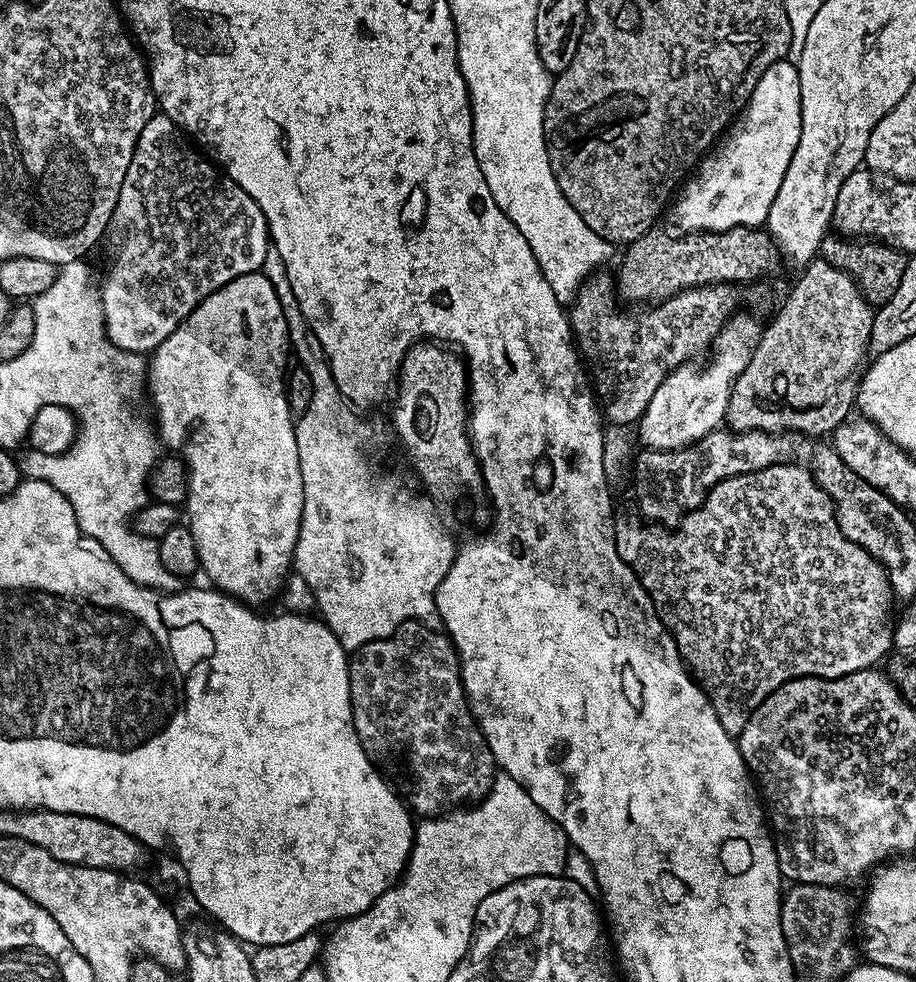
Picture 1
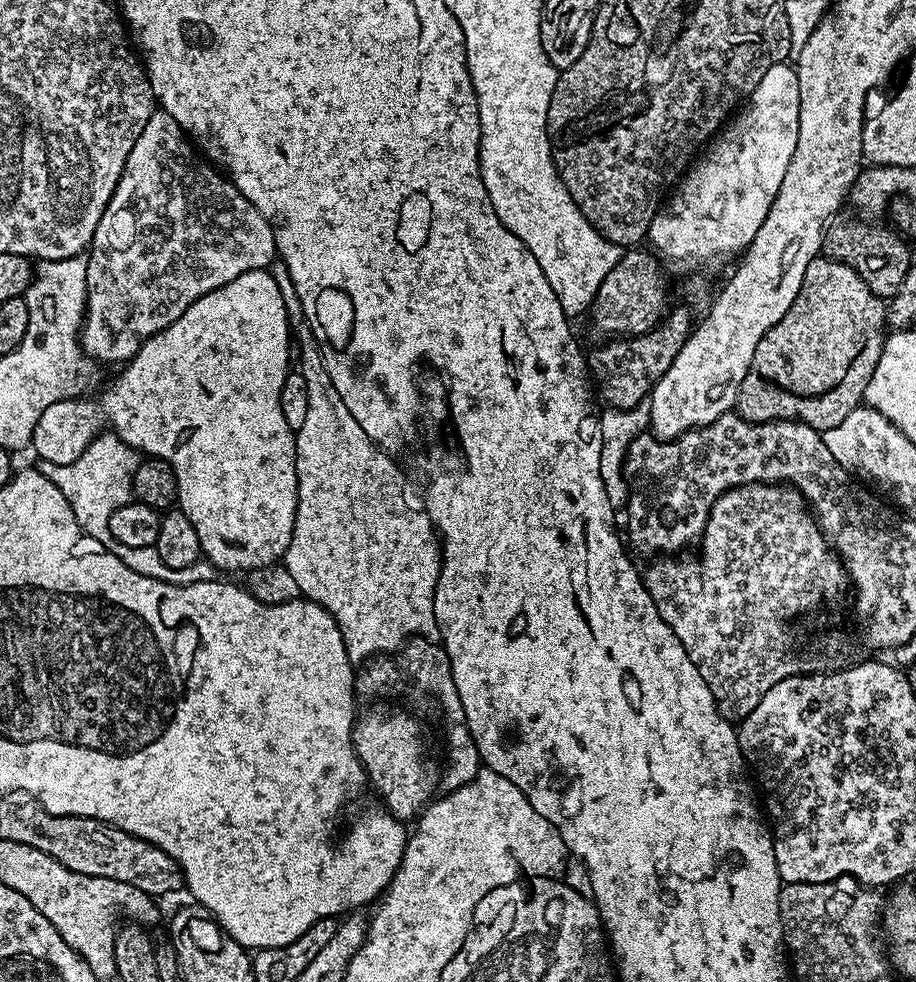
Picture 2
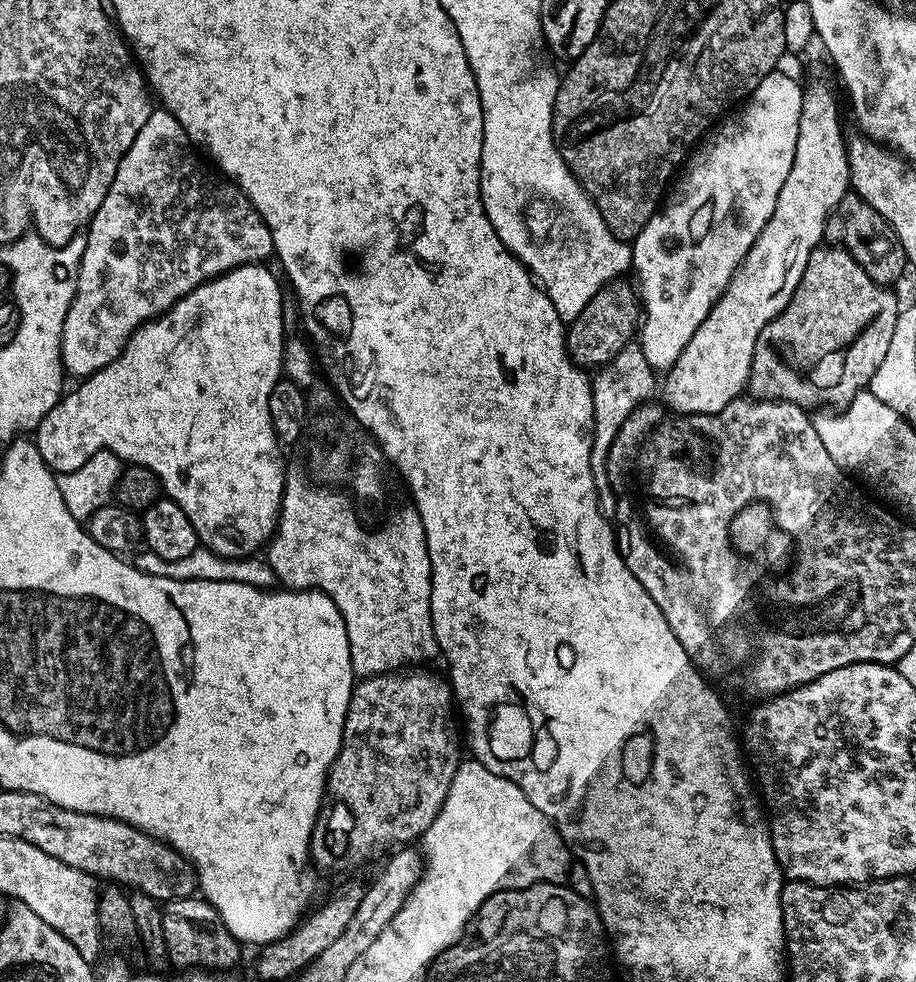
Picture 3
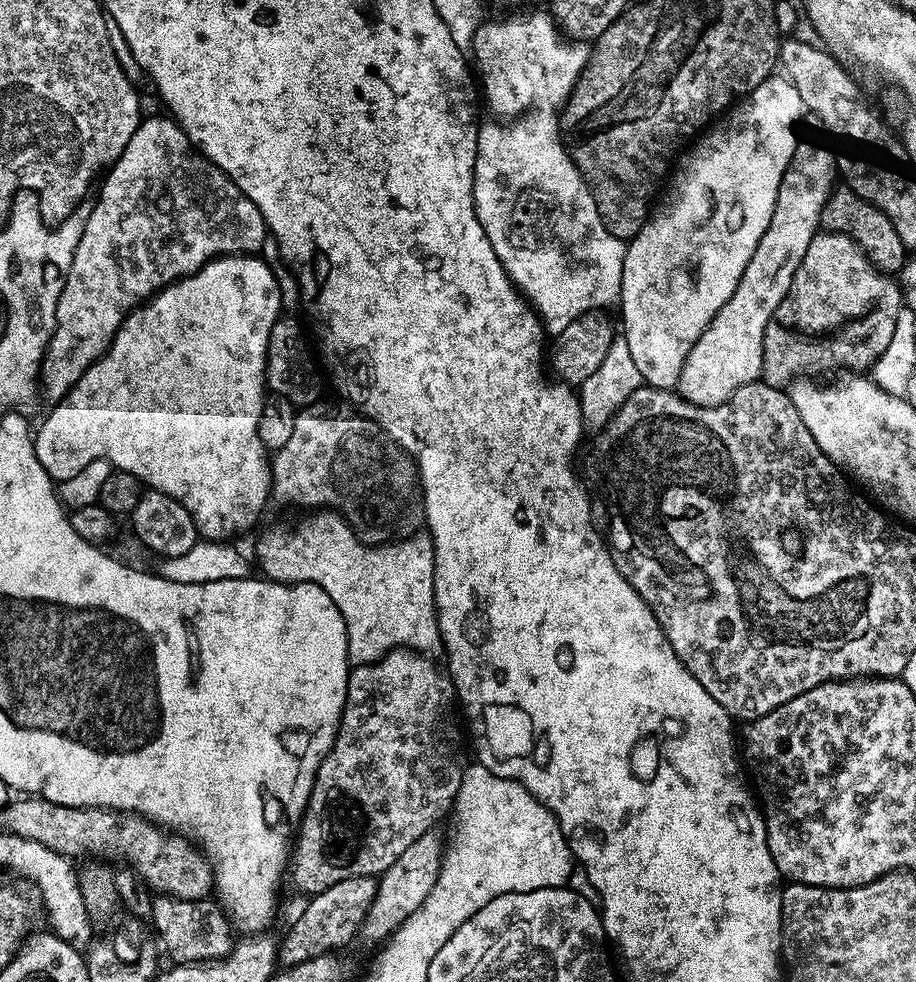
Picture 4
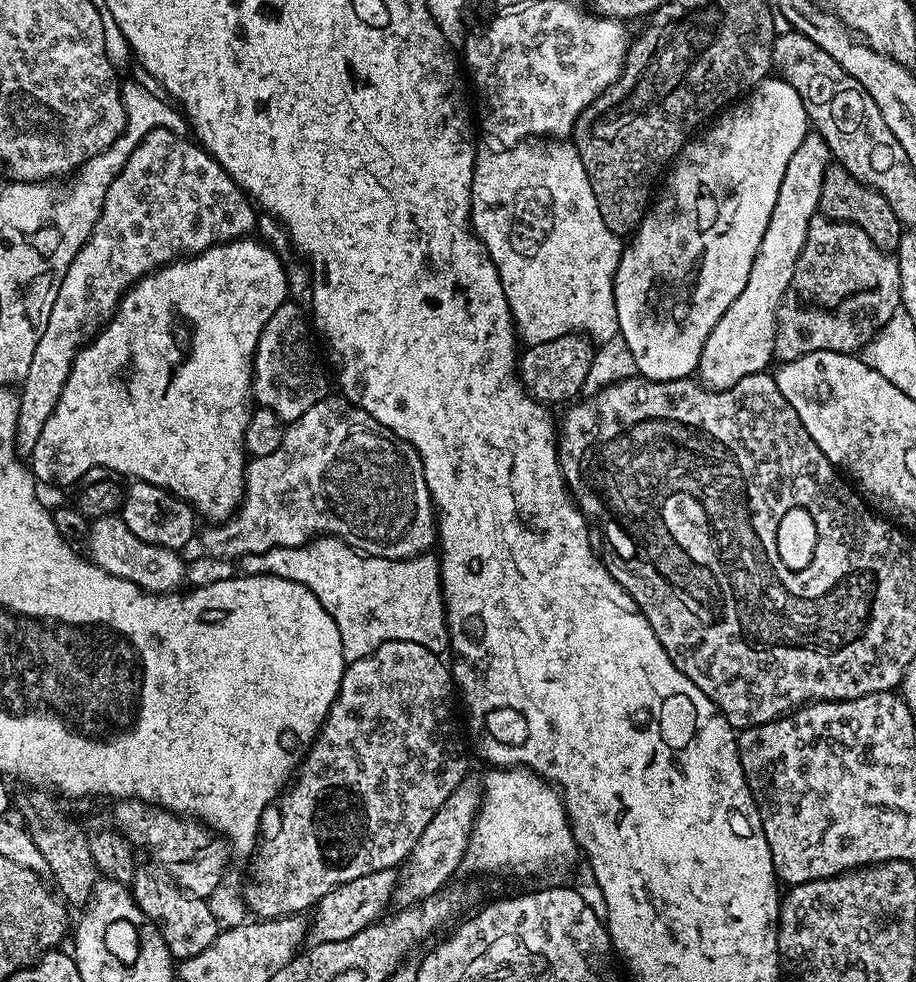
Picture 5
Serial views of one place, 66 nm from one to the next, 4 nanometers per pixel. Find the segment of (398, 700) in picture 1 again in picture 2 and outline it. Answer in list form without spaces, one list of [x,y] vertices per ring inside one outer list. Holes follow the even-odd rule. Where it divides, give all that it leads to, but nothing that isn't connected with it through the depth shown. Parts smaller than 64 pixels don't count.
[[[413,638],[403,648],[391,653],[381,654],[371,662],[365,663],[355,673],[354,692],[357,697],[390,698],[386,696],[405,696],[408,700],[429,700],[440,707],[440,712],[452,725],[448,728],[448,757],[442,760],[442,784],[445,789],[460,788],[469,784],[482,770],[478,746],[464,723],[462,702],[454,686],[452,667],[448,655],[439,643],[428,638]]]

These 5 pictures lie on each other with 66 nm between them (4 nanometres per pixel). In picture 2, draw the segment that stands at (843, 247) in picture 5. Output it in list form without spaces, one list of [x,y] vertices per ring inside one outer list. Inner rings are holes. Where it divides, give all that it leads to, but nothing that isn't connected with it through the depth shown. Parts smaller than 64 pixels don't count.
[[[821,254],[806,266],[802,290],[798,290],[798,298],[794,298],[790,310],[786,310],[779,322],[766,330],[762,342],[758,342],[750,370],[740,383],[735,411],[752,424],[764,424],[768,420],[797,420],[823,434],[838,426],[846,414],[861,407],[885,339],[885,301],[873,294],[866,282],[850,270],[850,266]]]

